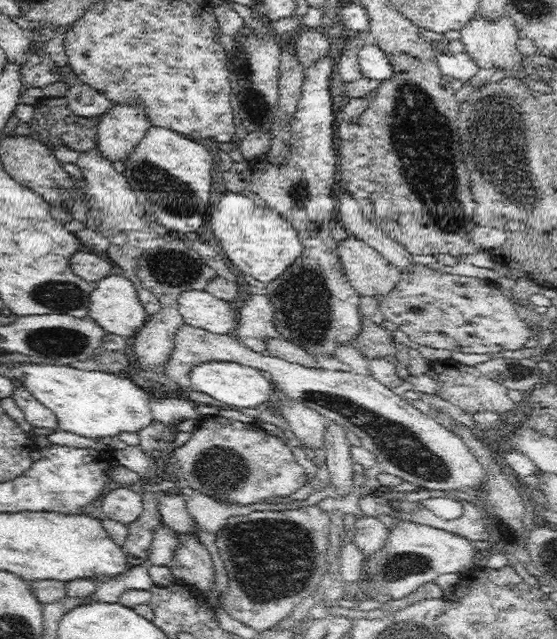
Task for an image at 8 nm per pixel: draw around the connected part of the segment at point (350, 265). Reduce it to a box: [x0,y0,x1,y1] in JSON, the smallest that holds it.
[338,235,401,297]

